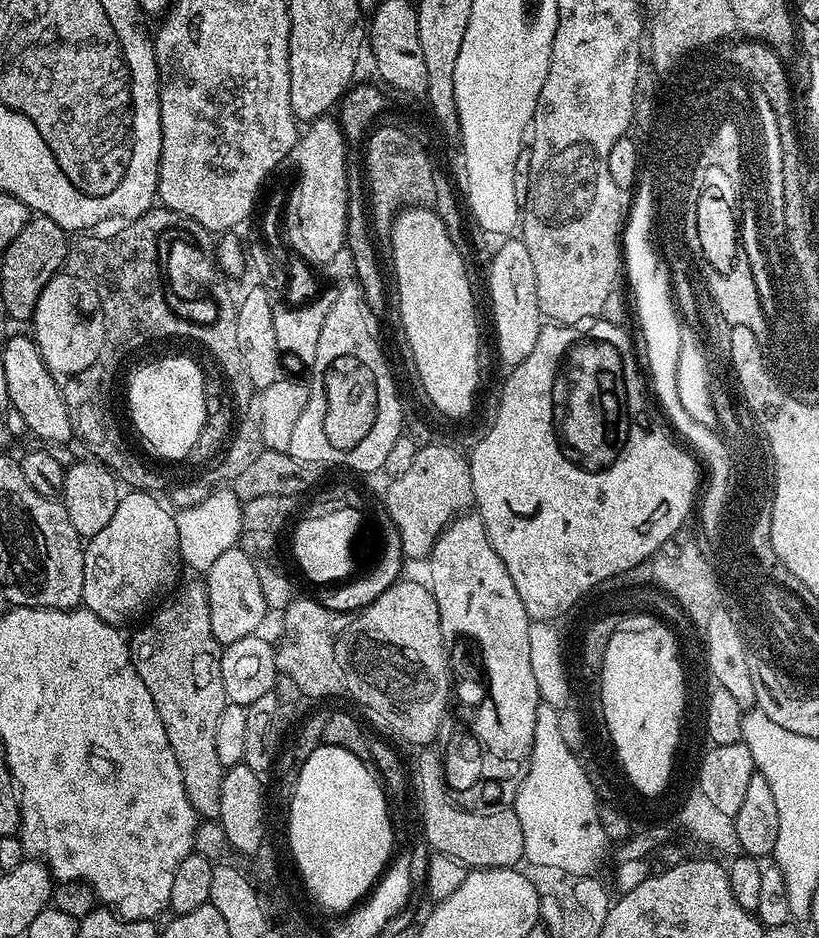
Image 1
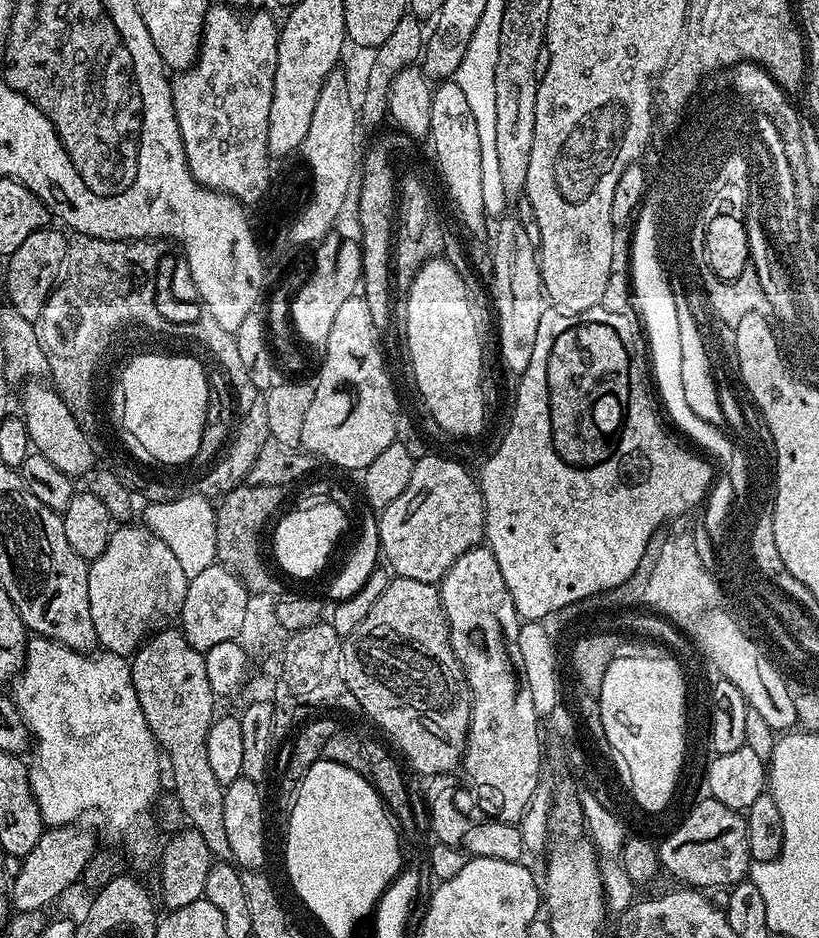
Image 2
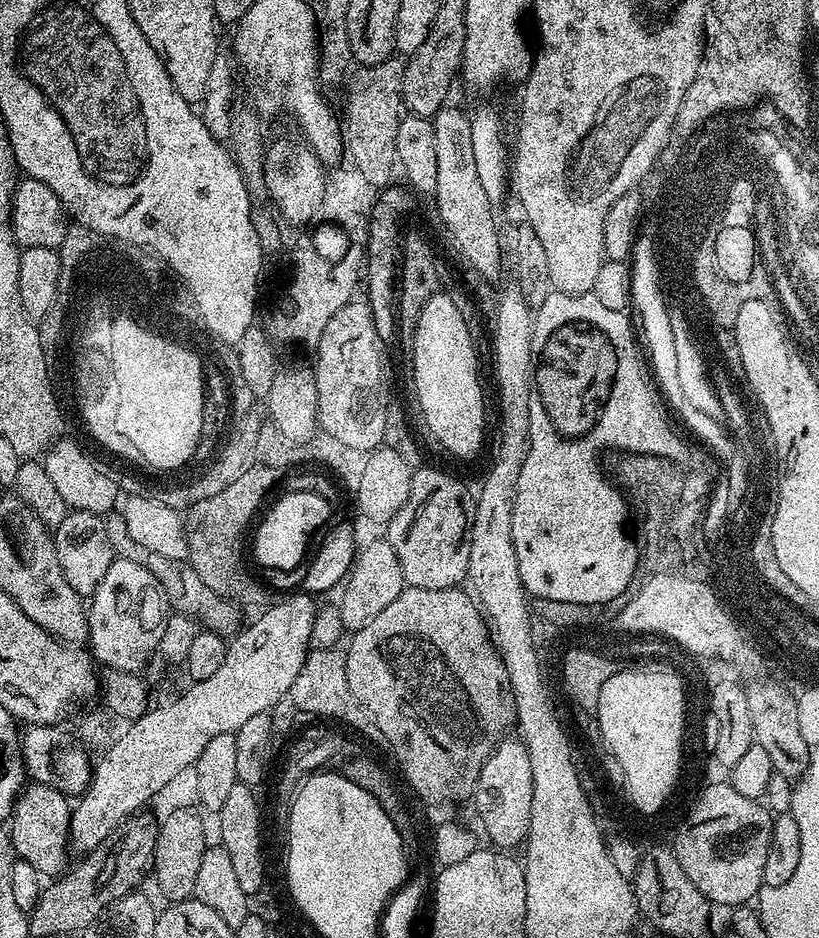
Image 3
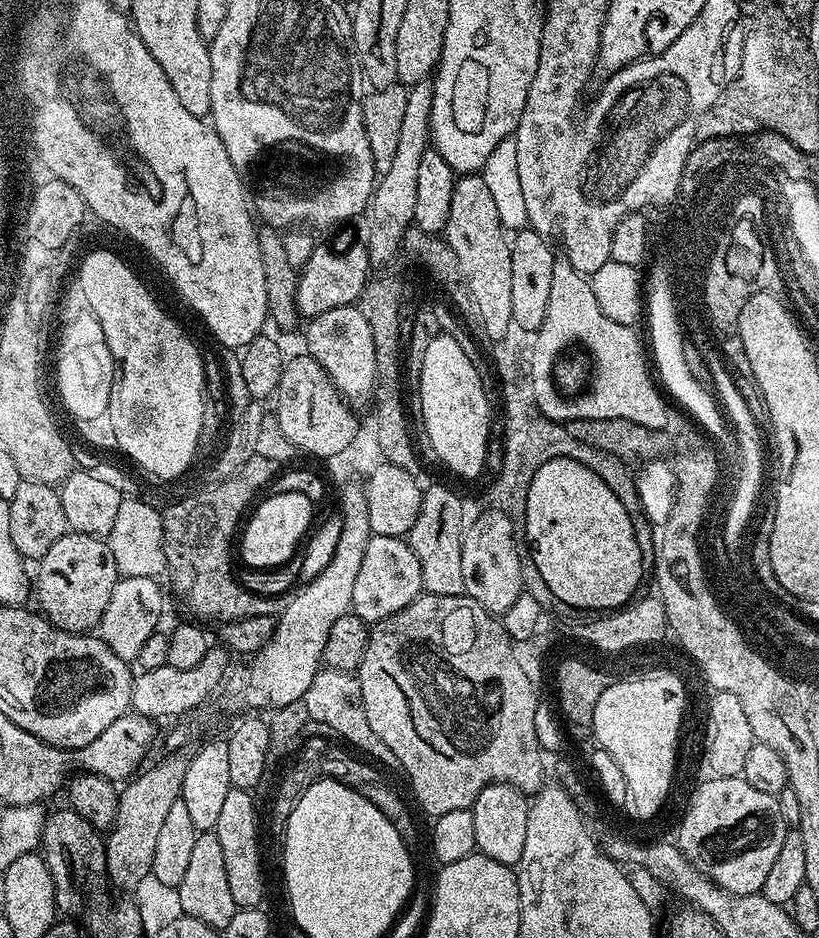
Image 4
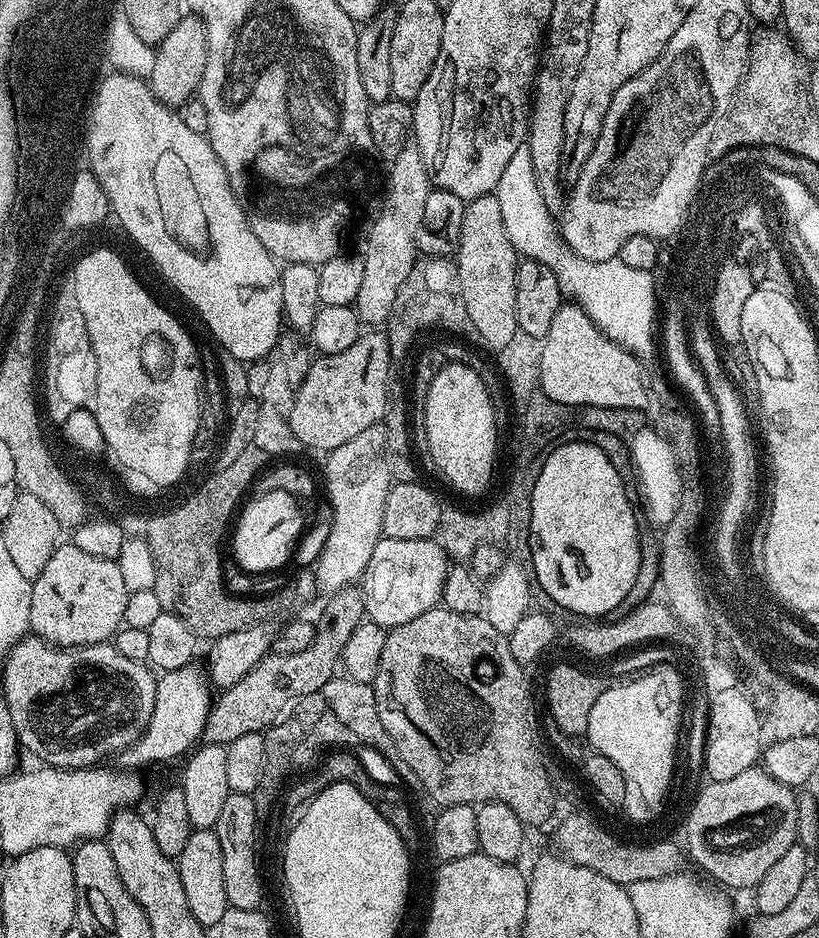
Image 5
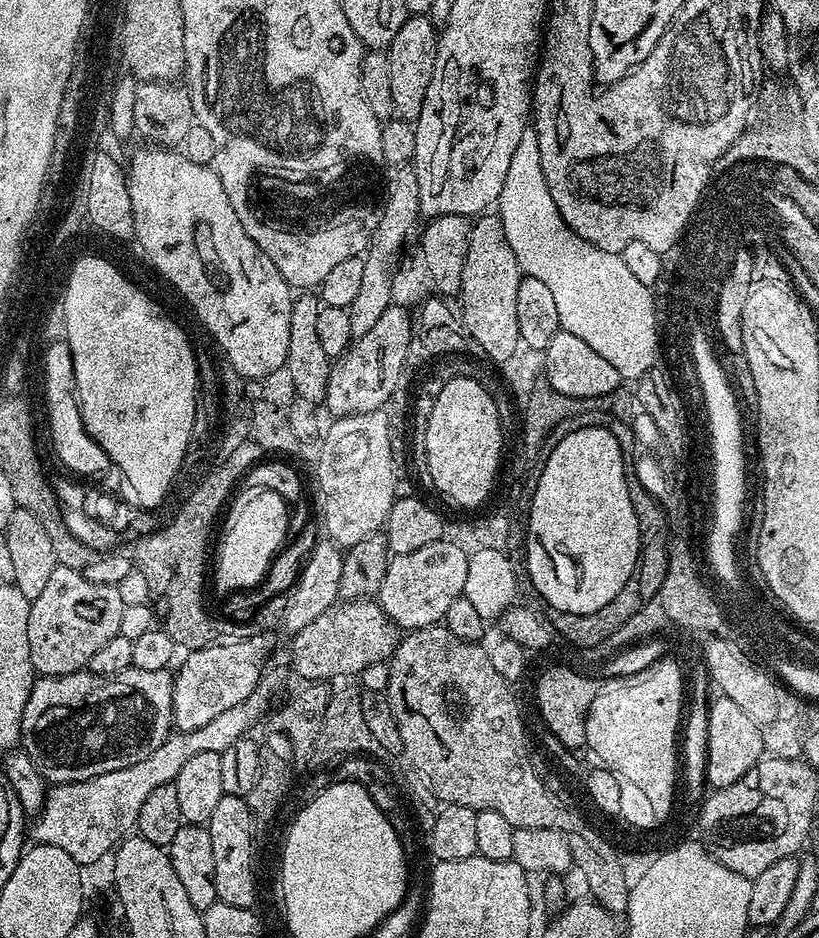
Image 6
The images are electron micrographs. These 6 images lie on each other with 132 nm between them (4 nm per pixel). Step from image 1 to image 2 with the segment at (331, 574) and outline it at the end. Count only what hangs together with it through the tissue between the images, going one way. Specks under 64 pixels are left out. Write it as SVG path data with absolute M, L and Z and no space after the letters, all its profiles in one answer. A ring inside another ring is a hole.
M331 502L324 504L308 504L305 508L296 508L281 515L275 521L272 532L272 556L276 559L275 567L293 576L296 580L312 580L328 564L340 535L350 519L349 513L344 512L338 505Z

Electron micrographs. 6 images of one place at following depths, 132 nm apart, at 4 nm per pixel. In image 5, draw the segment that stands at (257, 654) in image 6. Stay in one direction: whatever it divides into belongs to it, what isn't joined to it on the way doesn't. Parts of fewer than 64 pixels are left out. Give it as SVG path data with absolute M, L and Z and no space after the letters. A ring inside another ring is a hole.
M196 666L179 668L173 672L165 672L157 679L154 710L150 714L150 722L143 735L130 747L124 748L116 758L116 762L124 770L142 770L148 764L166 762L187 755L203 737L209 707L214 696L208 693L209 681L205 673Z

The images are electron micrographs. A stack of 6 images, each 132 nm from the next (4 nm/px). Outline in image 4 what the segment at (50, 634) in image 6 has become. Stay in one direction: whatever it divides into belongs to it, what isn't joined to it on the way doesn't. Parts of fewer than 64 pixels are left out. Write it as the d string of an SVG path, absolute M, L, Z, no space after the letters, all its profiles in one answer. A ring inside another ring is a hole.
M71 530L64 533L50 550L38 561L36 574L34 572L34 600L38 605L39 611L45 620L54 625L55 628L61 628L67 632L79 632L88 634L99 625L100 619L106 613L106 606L110 603L110 596L114 592L117 581L121 575L114 566L114 554L110 554L110 546L107 539L73 532Z

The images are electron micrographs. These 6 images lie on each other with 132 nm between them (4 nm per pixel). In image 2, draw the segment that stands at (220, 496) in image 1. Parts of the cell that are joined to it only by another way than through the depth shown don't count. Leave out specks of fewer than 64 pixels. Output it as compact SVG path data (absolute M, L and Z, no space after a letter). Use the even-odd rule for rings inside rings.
M189 491L189 496L177 495L171 500L157 500L149 503L149 508L144 512L143 523L148 529L162 542L166 543L171 553L178 558L179 565L182 566L183 573L189 578L202 574L202 570L206 570L216 559L216 509L217 505L213 503L209 497L201 496L199 492Z

